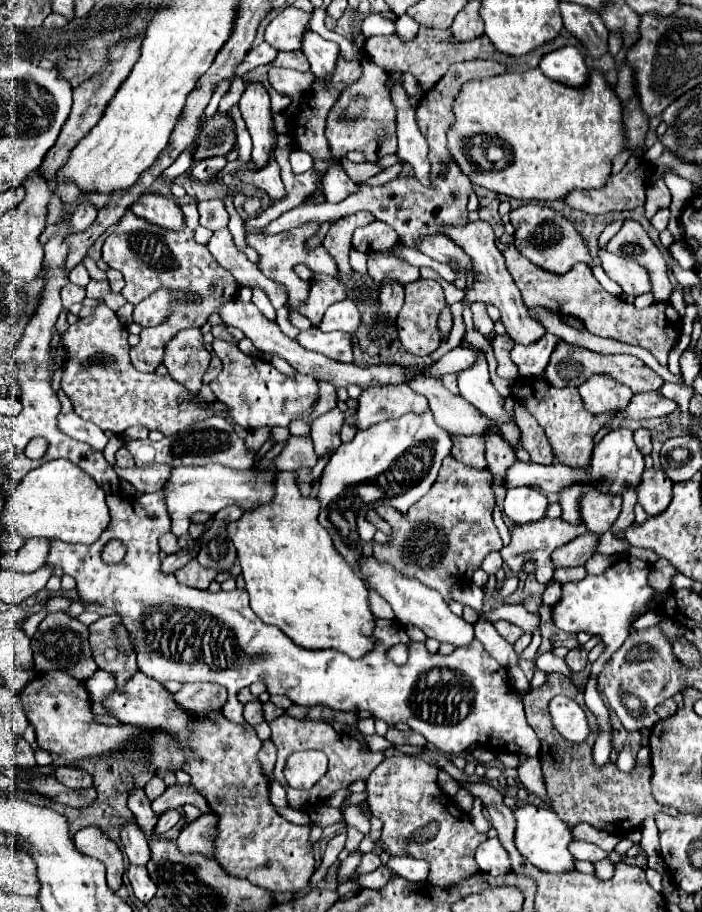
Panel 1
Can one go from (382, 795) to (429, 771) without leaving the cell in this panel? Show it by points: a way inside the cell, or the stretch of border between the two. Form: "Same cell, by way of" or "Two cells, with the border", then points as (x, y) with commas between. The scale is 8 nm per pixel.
Same cell, by way of (395, 783)

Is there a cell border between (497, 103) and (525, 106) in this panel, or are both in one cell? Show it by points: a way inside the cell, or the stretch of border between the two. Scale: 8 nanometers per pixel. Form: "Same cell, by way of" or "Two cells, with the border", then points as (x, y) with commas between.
Same cell, by way of (509, 106)

